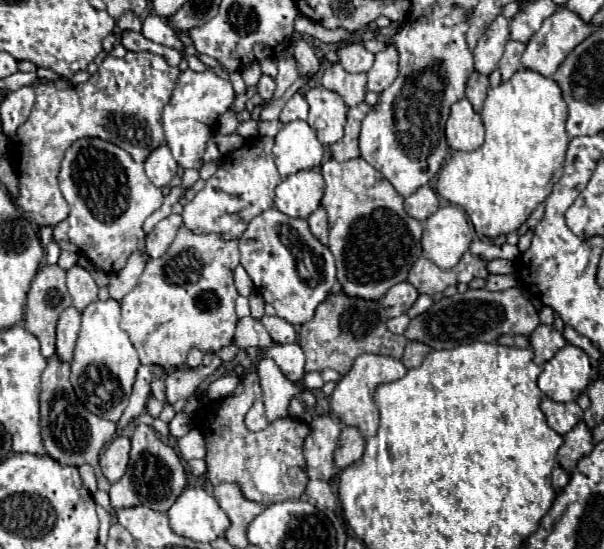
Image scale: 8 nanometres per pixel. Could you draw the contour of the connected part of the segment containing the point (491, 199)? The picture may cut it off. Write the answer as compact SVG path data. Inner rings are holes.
M520 68L510 80L488 90L488 98L484 100L482 108L486 142L474 152L452 152L450 160L440 170L436 184L438 194L466 210L480 238L496 238L500 234L516 232L528 220L532 210L548 198L550 180L564 162L564 154L570 142L564 126L566 116L568 110L558 84L552 78L546 78L534 70Z

